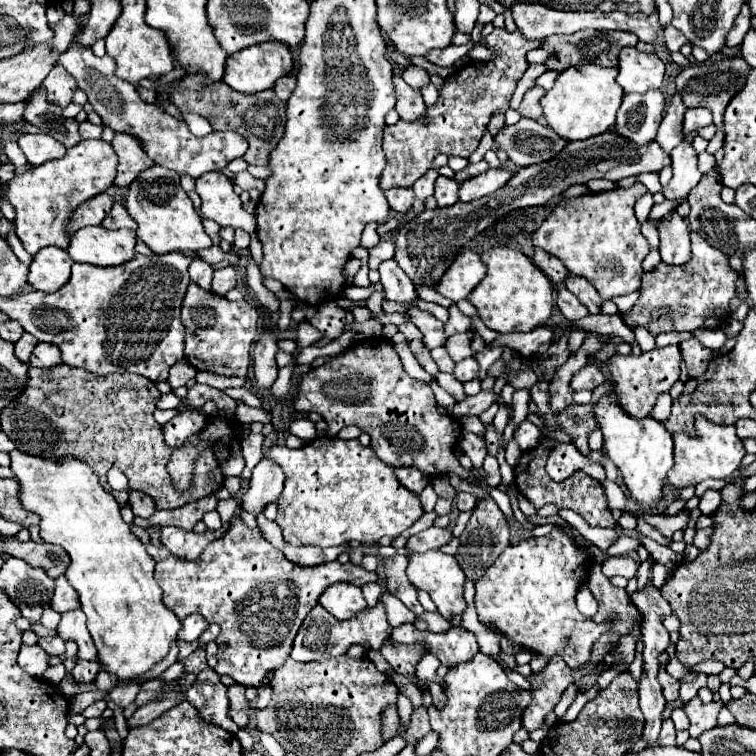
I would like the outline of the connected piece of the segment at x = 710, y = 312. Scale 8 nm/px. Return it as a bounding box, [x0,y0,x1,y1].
[623,232,735,336]

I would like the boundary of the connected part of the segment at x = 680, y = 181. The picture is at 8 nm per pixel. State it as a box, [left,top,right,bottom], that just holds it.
[661,144,701,200]

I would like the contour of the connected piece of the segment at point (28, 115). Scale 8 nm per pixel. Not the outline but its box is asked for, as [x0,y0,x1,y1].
[23,88,81,148]

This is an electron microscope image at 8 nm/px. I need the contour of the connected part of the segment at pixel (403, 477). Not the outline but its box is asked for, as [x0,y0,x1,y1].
[395,468,429,494]

